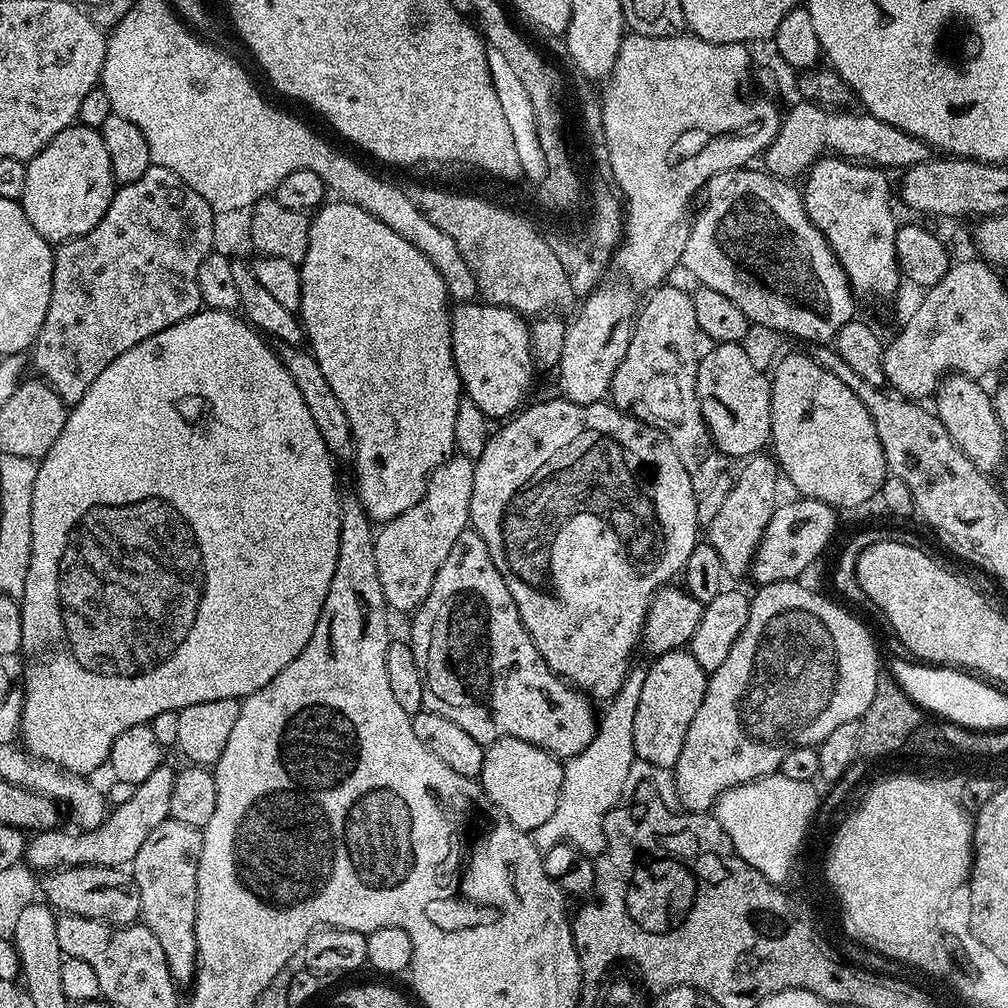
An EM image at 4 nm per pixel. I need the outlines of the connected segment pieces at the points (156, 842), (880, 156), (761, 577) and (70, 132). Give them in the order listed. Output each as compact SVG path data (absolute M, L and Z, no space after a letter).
M166 819L162 822L162 826L157 826L146 838L146 842L142 842L142 846L138 849L138 854L132 859L130 865L130 875L132 881L138 886L138 894L140 895L140 920L154 934L154 938L158 938L159 944L162 946L162 954L166 954L166 966L170 966L170 974L174 978L174 982L178 986L191 985L196 979L196 959L198 958L198 938L196 937L196 903L198 902L198 858L202 854L202 842L204 837L201 829L194 826L186 826L186 822L178 822L174 819Z
M799 102L800 104L796 104L793 106L789 112L785 111L783 113L780 129L778 130L778 134L772 140L772 145L770 147L764 149L762 153L762 161L764 160L763 167L767 169L769 173L772 173L775 176L781 178L796 178L792 176L800 176L803 177L805 173L807 173L808 169L812 167L813 164L816 163L817 160L820 159L821 156L825 154L835 154L838 156L842 156L845 158L851 158L857 162L867 162L873 166L879 166L885 170L893 170L892 168L900 168L899 170L907 170L912 168L918 163L922 163L925 160L929 159L930 156L930 146L926 141L922 138L918 138L914 134L910 134L909 132L904 132L900 128L895 128L892 124L887 124L886 122L882 122L878 118L874 118L873 116L869 116L865 114L863 111L857 110L857 112L836 112L840 110L833 110L831 107L825 106L823 104L818 104L815 102Z
M795 499L776 507L770 518L770 526L766 526L750 569L750 576L756 579L757 585L803 577L804 568L810 567L823 554L824 547L836 532L837 509L821 500Z
M77 122L71 128L62 130L62 134L55 136L39 154L27 161L22 203L26 218L30 218L30 226L34 226L34 230L38 230L44 240L63 242L78 238L98 226L102 214L106 214L110 206L113 191L114 181L110 154L106 154L106 142L102 142L97 129Z

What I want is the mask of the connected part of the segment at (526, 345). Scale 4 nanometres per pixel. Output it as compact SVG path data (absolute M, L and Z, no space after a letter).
M460 302L451 309L454 362L467 399L472 400L478 406L478 410L485 412L489 418L496 418L496 416L508 418L525 403L524 395L532 388L534 361L530 324L525 317L512 308L499 308L494 302L480 303Z

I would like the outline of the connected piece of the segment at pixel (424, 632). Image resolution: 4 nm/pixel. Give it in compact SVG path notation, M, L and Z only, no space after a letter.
M475 530L458 534L450 554L446 554L446 562L442 562L434 578L434 586L430 586L430 594L426 594L419 608L411 613L410 620L410 643L424 676L427 711L450 718L450 722L462 726L470 738L485 746L507 736L522 738L522 742L530 742L564 762L590 746L598 727L598 712L592 709L593 701L546 664L524 628L518 606L502 574L498 574L486 542Z

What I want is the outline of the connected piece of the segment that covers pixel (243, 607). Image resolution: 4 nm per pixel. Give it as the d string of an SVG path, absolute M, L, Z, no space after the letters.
M201 310L201 311L198 311L198 312L196 312L196 313L194 313L194 314L193 314L193 316L188 316L188 317L187 317L187 318L185 318L185 319L184 319L184 320L183 320L183 321L182 321L182 322L178 322L178 323L177 323L177 324L175 324L175 325L174 325L174 326L170 326L170 327L169 327L169 328L167 328L167 329L166 329L166 330L162 330L162 331L161 331L161 332L159 332L159 333L158 333L158 334L154 334L154 335L153 335L153 336L151 336L151 337L150 337L150 338L146 338L146 339L145 339L145 340L143 340L143 341L142 341L142 342L138 342L138 346L130 346L130 350L126 350L126 354L118 354L118 358L114 358L114 362L110 362L110 366L106 366L106 370L102 370L102 374L98 374L98 378L94 378L94 382L93 382L93 383L92 383L92 385L91 385L91 386L90 386L90 390L86 390L86 394L85 394L85 395L84 395L84 397L82 397L82 398L81 398L81 399L80 399L80 401L78 401L78 402L77 402L77 403L76 403L76 404L74 404L74 405L71 405L71 408L70 408L70 411L69 411L69 414L68 414L68 417L67 417L67 418L66 418L66 422L65 422L65 423L64 423L64 425L63 425L63 426L62 426L62 434L58 434L58 442L54 442L54 446L50 446L50 450L49 450L49 451L48 451L48 452L47 452L47 453L46 453L46 455L45 455L45 456L44 456L44 457L43 457L43 458L42 458L42 459L41 459L41 460L40 460L40 461L39 461L39 464L38 464L38 467L37 467L37 469L36 469L36 477L35 477L35 478L34 478L34 498L33 498L33 499L32 499L32 505L31 505L31 506L30 506L30 530L31 530L31 531L32 531L32 545L31 545L31 546L30 546L30 570L29 570L29 571L28 571L28 573L27 573L27 574L26 574L26 586L25 586L25 587L24 587L24 594L23 594L23 596L21 596L21 597L19 597L19 601L20 601L20 613L21 613L21 614L22 614L22 646L21 646L21 647L20 647L20 652L21 652L21 653L22 653L22 657L23 657L23 656L24 656L24 684L23 684L23 683L22 683L22 691L23 691L23 693L24 693L24 709L23 709L23 710L22 710L22 718L21 718L21 719L20 719L20 734L19 734L19 739L20 739L20 740L21 740L21 741L22 741L22 744L23 744L23 747L24 747L24 748L25 748L25 749L26 749L26 751L27 751L27 753L28 753L28 755L29 755L29 756L36 756L36 757L38 757L38 758L39 758L39 760L49 760L49 761L50 761L50 762L51 762L51 763L52 763L52 764L59 764L59 765L60 765L60 767L62 767L62 768L64 768L64 769L65 769L65 770L66 770L66 771L68 771L68 772L75 772L75 773L76 773L76 775L77 775L77 776L83 776L83 777L87 777L87 776L88 776L88 775L89 775L89 774L91 774L91 773L90 773L90 772L92 772L92 771L94 771L94 770L95 770L95 768L100 768L100 767L101 767L101 768L102 768L102 769L103 769L103 768L104 768L104 767L105 767L105 765L107 765L107 763L108 763L108 755L109 755L109 754L110 754L110 750L111 750L111 749L112 749L112 747L113 747L113 746L114 746L114 738L118 738L118 734L122 734L122 730L130 730L130 726L138 726L138 725L139 725L139 724L147 724L147 723L149 723L149 722L151 722L151 720L153 720L153 719L154 719L154 718L158 718L158 714L162 714L162 713L163 713L163 712L179 712L179 711L180 711L180 709L182 709L182 708L185 708L185 707L186 707L186 706L194 706L194 705L195 705L195 704L197 704L197 703L198 703L198 702L214 702L214 701L215 701L215 700L217 700L217 699L218 699L218 698L230 698L230 699L231 699L231 700L240 700L240 699L241 699L241 698L243 698L243 697L245 697L245 696L249 696L249 695L250 695L250 694L254 694L254 693L255 693L255 692L257 692L257 691L258 691L258 690L262 690L262 686L266 686L266 682L270 682L270 681L271 681L271 680L273 680L273 678L274 678L274 677L275 677L275 676L277 676L277 675L278 675L278 674L279 674L279 672L280 672L280 671L282 671L282 670L283 670L283 669L284 669L284 668L285 668L285 667L286 667L286 666L290 666L290 662L294 662L294 658L298 658L298 654L299 654L299 653L300 653L300 651L301 651L301 650L303 650L303 648L304 648L304 647L305 647L305 646L306 646L306 642L310 642L310 634L314 634L314 626L315 626L315 625L316 625L316 623L317 623L317 622L318 622L318 618L319 618L319 617L320 617L320 611L321 611L321 610L322 610L322 606L323 606L323 605L324 605L324 603L325 603L325 602L326 602L326 594L327 594L327 593L328 593L328 591L329 591L329 590L330 590L330 578L334 578L334 566L335 566L335 565L336 565L336 563L337 563L337 562L338 562L338 534L339 534L339 533L340 533L340 502L341 502L341 499L342 499L342 492L339 492L339 490L338 490L338 489L336 489L336 468L335 468L335 466L336 466L336 467L337 467L337 465L336 465L336 464L335 464L335 463L334 463L334 457L333 457L333 456L331 456L331 454L330 454L330 453L328 453L328 447L327 447L327 446L326 446L326 442L322 442L322 434L318 434L318 426L314 426L314 418L310 418L310 409L309 409L309 408L307 408L307 407L306 407L306 401L304 401L304 400L303 400L303 399L302 399L302 390L298 390L298 386L297 386L297 385L296 385L296 383L295 383L295 382L294 382L294 378L290 378L290 370L286 370L286 366L282 366L282 362L281 362L281 361L280 361L280 357L279 357L279 356L277 356L277 355L276 355L276 350L275 350L275 347L273 347L273 345L272 345L272 344L271 344L271 343L269 343L269 341L268 341L268 340L267 340L267 339L265 339L265 337L264 337L264 336L263 336L263 335L261 335L261 333L259 333L259 332L257 332L257 331L256 331L256 329L255 329L255 328L253 328L253 327L252 327L252 325L251 325L251 324L249 324L249 323L248 323L248 321L247 321L247 320L245 320L245 319L243 319L243 318L241 318L241 317L240 317L240 316L239 316L239 315L237 315L237 313L236 313L236 312L213 312L213 311L211 311L211 310Z

